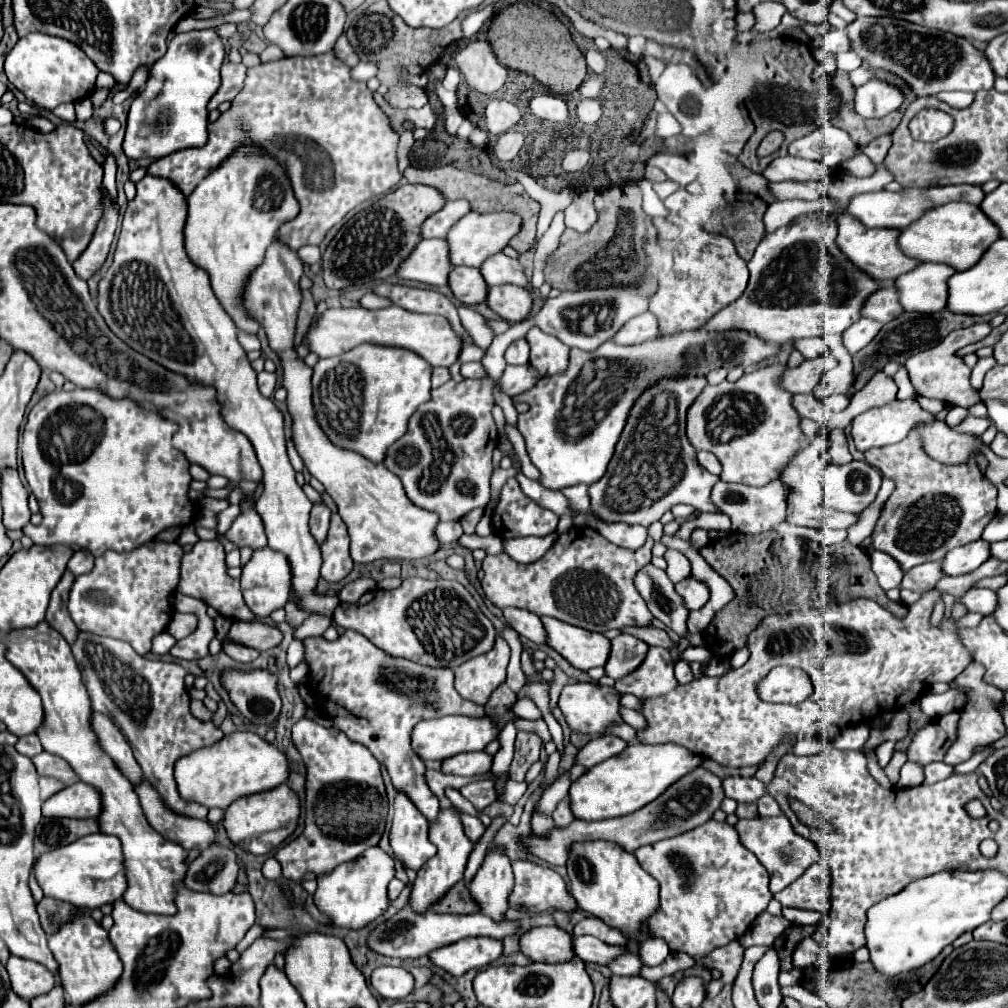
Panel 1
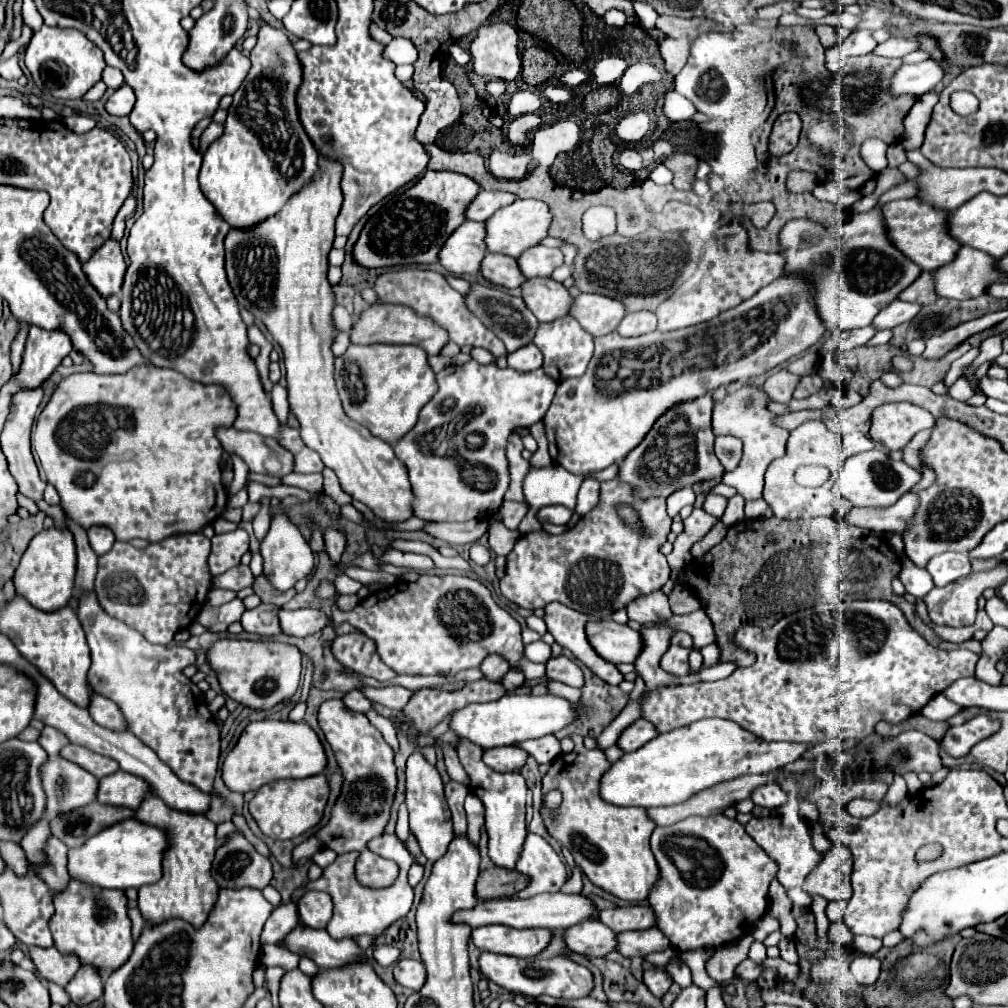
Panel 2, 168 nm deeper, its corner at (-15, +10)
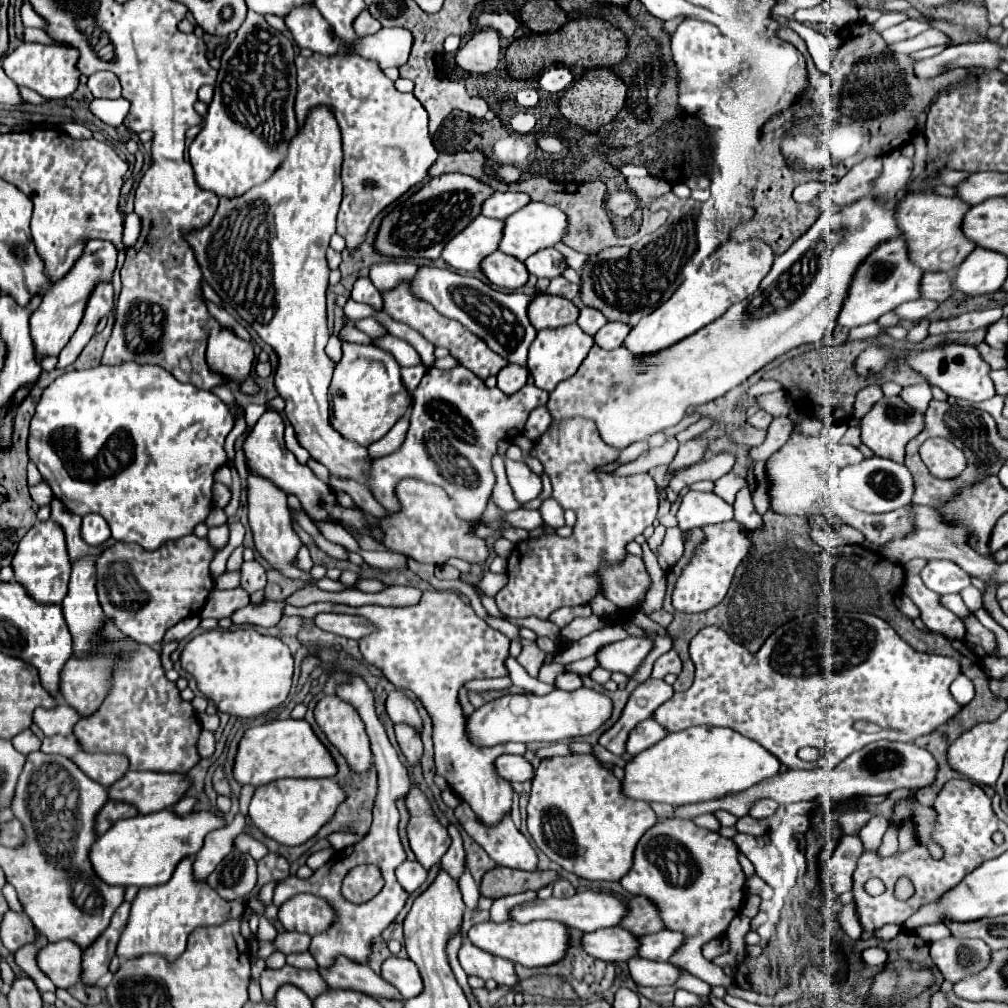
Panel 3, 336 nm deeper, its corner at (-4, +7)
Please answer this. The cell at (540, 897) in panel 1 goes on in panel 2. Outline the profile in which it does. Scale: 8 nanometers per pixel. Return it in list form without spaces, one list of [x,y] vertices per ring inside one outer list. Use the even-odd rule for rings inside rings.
[[[528,834],[516,870],[528,876],[528,886],[518,898],[532,898],[544,892],[558,892],[568,880],[566,864],[552,850],[552,846],[536,834]]]

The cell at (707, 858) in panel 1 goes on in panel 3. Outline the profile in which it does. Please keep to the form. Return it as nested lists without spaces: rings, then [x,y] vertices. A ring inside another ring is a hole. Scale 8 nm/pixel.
[[[667,819],[645,831],[635,849],[633,867],[621,877],[625,891],[653,897],[661,905],[661,919],[667,929],[685,933],[685,945],[669,961],[707,981],[711,987],[733,985],[733,979],[723,975],[721,967],[701,955],[701,947],[721,937],[743,905],[745,873],[737,861],[737,853],[737,845],[715,831],[701,829],[689,819]]]

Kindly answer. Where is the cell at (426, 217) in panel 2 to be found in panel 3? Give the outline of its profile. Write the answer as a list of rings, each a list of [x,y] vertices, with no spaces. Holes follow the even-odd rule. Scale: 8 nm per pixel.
[[[449,173],[429,179],[415,195],[397,201],[397,207],[381,223],[375,247],[379,253],[389,257],[437,259],[447,241],[461,233],[481,213],[485,199],[489,199],[493,193],[495,191],[491,185],[471,175]]]

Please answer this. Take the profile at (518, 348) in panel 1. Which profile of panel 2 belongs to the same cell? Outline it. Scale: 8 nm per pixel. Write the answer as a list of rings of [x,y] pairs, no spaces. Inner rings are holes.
[[[530,342],[528,346],[522,346],[518,350],[514,350],[512,354],[508,354],[508,366],[516,368],[516,370],[536,370],[542,366],[542,354],[538,350],[538,346],[534,342]]]

